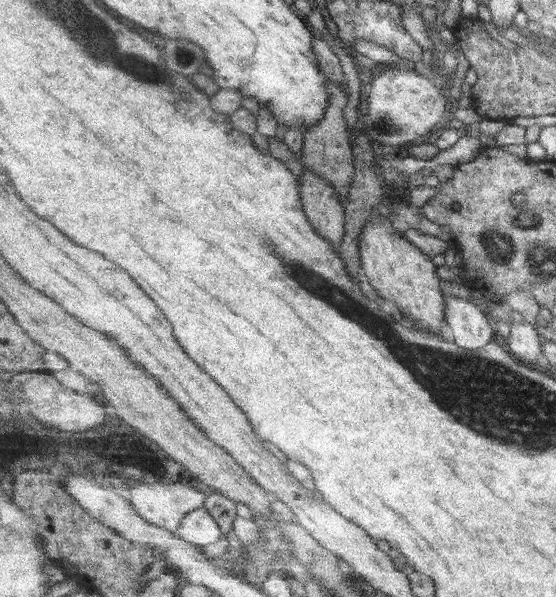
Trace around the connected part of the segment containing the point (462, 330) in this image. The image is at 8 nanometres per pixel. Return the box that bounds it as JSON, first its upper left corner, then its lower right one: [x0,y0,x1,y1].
[446,294,498,349]

